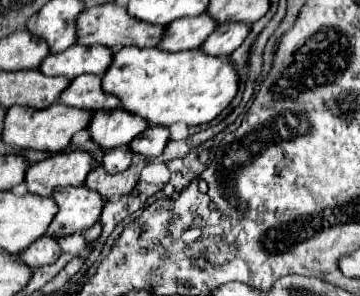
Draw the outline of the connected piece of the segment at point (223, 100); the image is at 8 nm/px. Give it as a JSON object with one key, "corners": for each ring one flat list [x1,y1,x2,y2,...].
{"corners":[[127,47,115,53,111,67,103,75,103,89,107,93,113,93,121,99,121,107,147,119,149,123,159,123,159,125,173,125,177,121,185,125,201,125,213,121,237,95,239,89,239,73,235,63,229,57,211,57,201,53,201,49,191,49,191,51,161,51,157,47]]}

